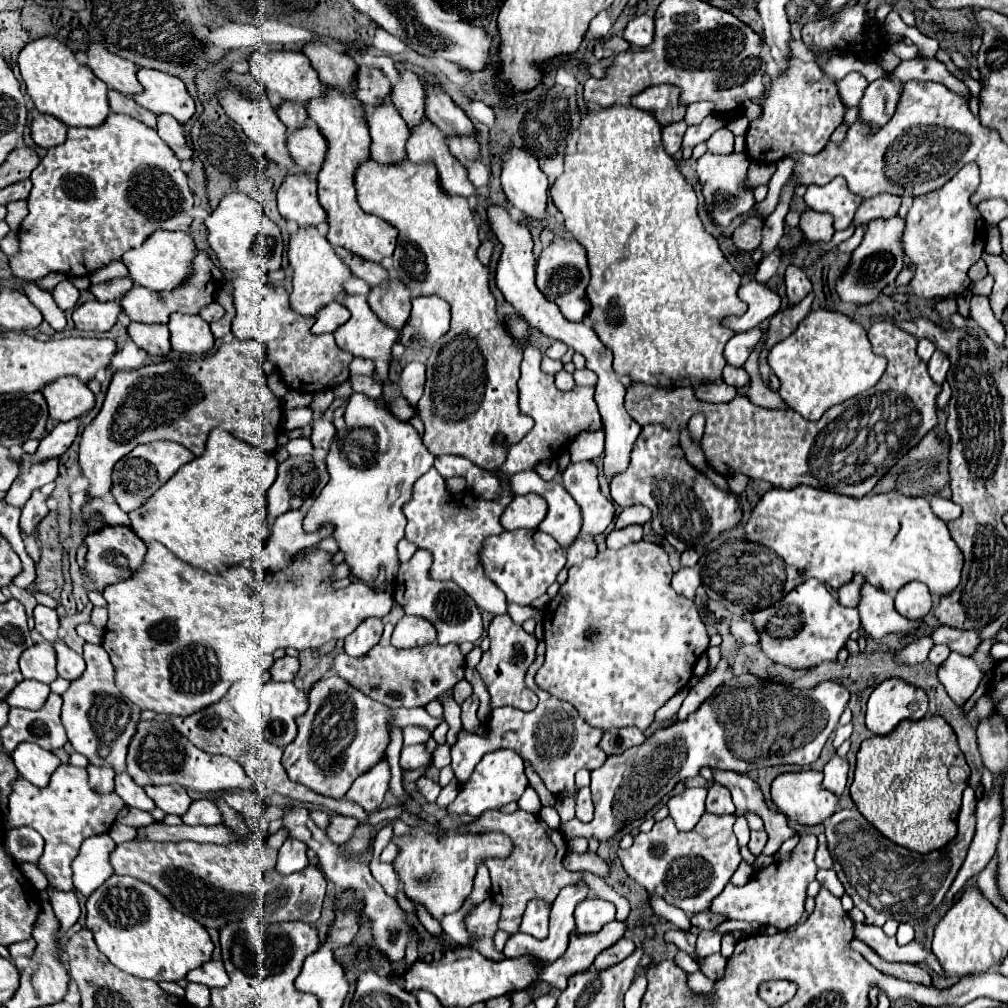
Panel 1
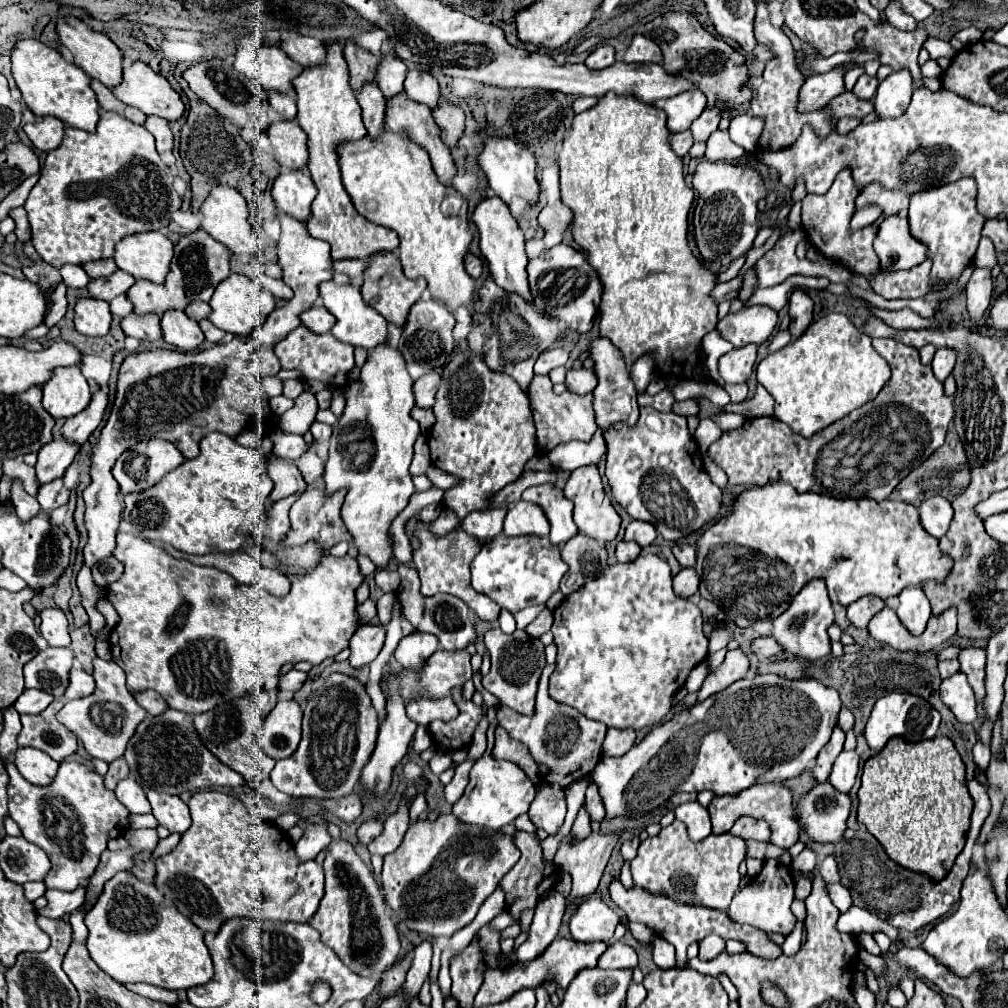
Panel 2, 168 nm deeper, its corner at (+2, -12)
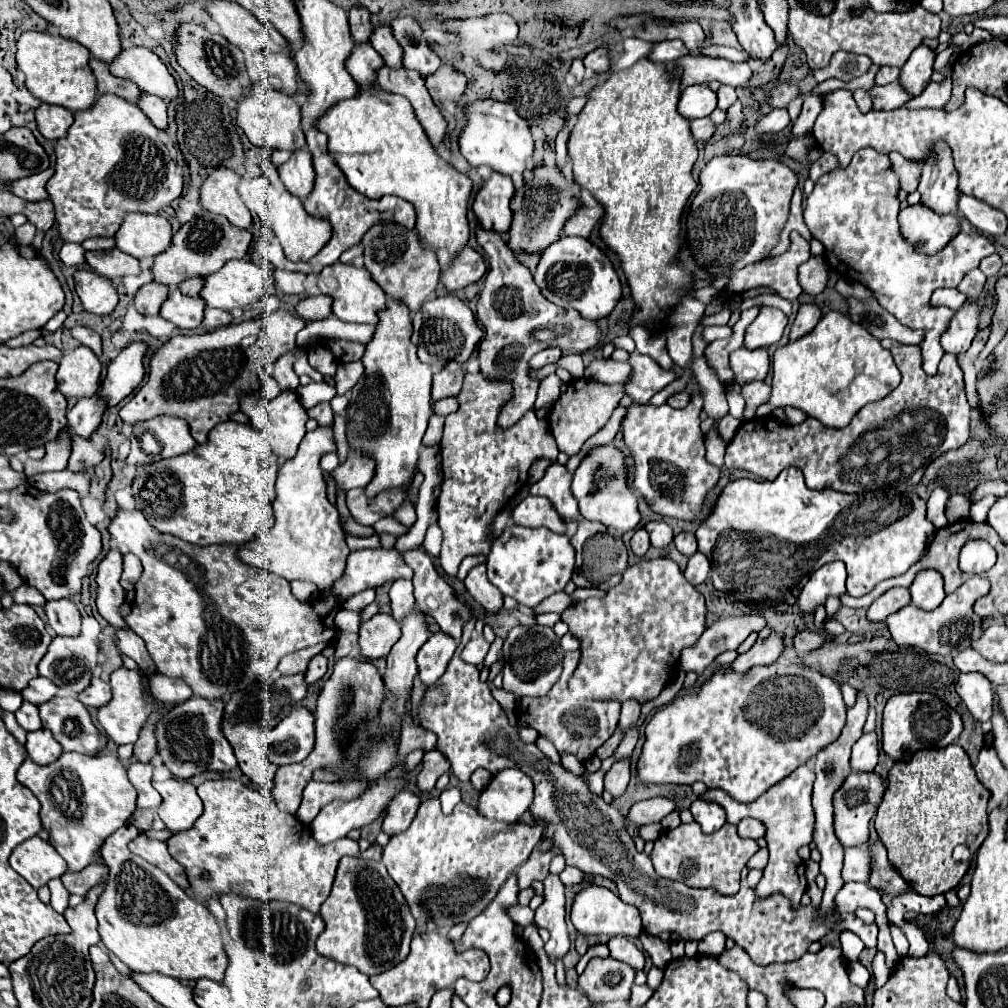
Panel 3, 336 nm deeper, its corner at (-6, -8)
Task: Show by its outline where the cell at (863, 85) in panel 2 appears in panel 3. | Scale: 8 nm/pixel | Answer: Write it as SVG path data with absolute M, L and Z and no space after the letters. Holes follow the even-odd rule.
M882 66L876 74L876 84L890 84L894 80L898 80L900 76L900 68L894 68L894 66Z

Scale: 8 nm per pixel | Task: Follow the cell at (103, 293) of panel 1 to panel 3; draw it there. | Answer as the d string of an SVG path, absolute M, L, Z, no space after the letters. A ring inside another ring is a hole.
M114 248L114 252L86 252L84 256L92 270L112 280L126 274L140 274L138 260L134 256L126 256L126 252L118 248Z

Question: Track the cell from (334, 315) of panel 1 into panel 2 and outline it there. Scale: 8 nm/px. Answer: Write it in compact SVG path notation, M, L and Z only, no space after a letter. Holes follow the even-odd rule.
M314 306L314 308L306 310L306 312L302 312L302 314L300 314L300 320L302 320L302 324L304 324L308 330L312 330L314 334L326 334L326 332L330 332L332 326L336 324L334 316L332 316L324 306Z

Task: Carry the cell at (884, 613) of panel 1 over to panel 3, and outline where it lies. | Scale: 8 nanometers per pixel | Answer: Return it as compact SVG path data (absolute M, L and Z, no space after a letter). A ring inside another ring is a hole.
M972 576L958 590L948 594L936 610L926 612L926 610L916 608L914 604L908 604L902 610L898 610L896 614L888 616L886 624L888 624L890 634L896 644L922 648L924 652L946 656L954 648L960 648L960 650L968 648L974 638L978 640L982 636L982 632L984 632L982 618L978 618L978 614L974 614L972 606L978 598L986 596L986 592L990 592L990 582L984 576Z

